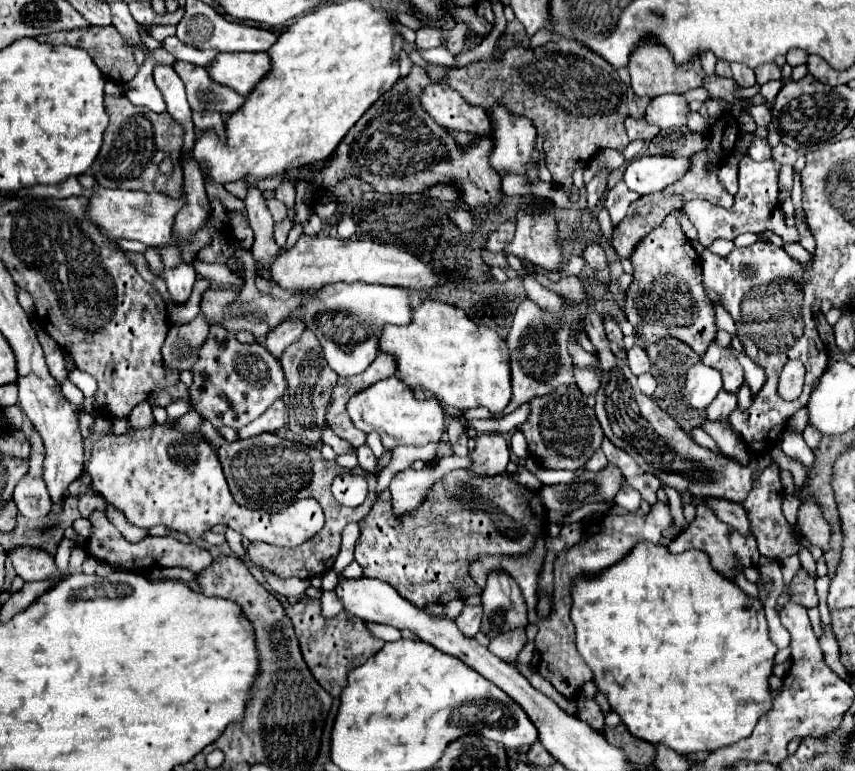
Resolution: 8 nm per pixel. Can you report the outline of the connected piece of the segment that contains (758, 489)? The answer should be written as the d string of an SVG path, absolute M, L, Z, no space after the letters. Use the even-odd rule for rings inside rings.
M770 464L754 480L746 502L742 502L742 506L746 508L746 514L750 518L750 532L758 540L760 554L766 556L768 560L778 560L778 562L792 556L792 554L798 554L798 550L800 550L800 546L796 542L794 528L786 522L786 518L782 514L782 498L784 498L784 490L780 484L780 468L776 464Z

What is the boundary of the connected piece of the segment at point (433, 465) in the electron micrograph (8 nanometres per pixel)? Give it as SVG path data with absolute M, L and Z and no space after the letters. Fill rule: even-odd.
M444 456L438 458L436 462L430 462L422 470L408 468L404 472L398 472L390 488L394 516L402 518L406 514L412 514L418 508L418 504L422 504L422 500L426 498L430 486L440 482L450 470L468 468L468 466L470 466L470 458Z

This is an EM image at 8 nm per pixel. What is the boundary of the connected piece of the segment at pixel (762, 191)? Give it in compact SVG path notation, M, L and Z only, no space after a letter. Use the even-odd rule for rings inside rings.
M748 154L742 156L740 164L738 164L738 182L740 182L740 190L734 198L734 206L730 210L712 206L711 203L705 200L694 199L686 201L682 210L690 216L692 224L698 230L700 236L700 244L708 246L712 244L716 238L728 238L734 240L736 236L744 234L744 232L760 232L772 231L780 236L785 243L800 242L800 234L796 228L786 226L784 222L784 214L778 202L778 172L774 168L774 160L766 160L766 162L754 162ZM690 206L694 206L690 210Z

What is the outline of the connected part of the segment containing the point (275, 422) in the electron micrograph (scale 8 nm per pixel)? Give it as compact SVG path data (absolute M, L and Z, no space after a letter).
M276 400L258 420L254 420L250 426L240 430L240 438L252 438L254 434L262 434L262 432L276 432L284 426L286 422L286 408L284 408L284 400Z

